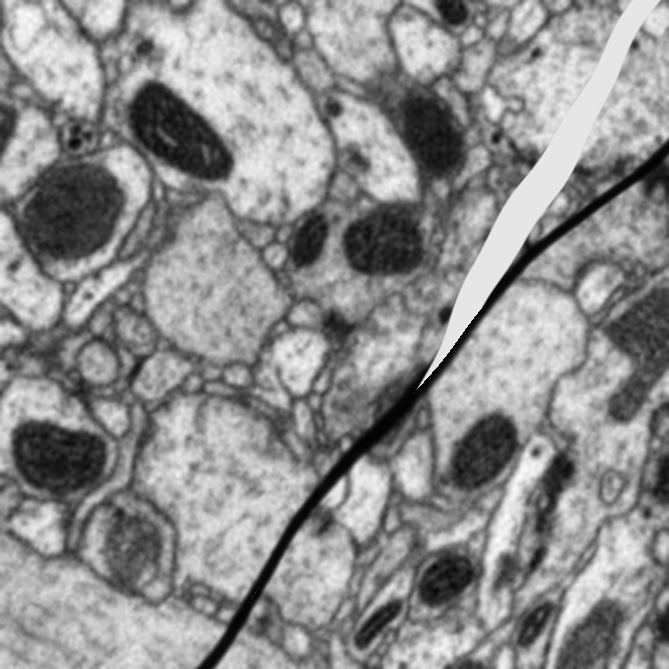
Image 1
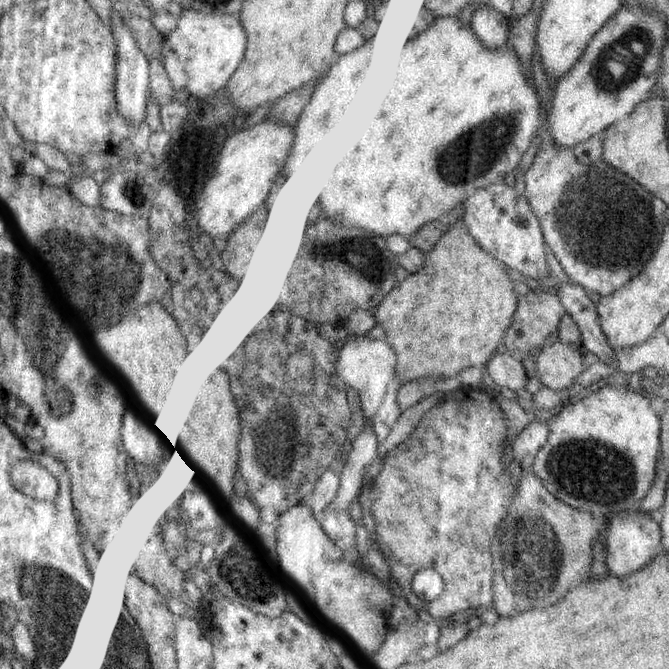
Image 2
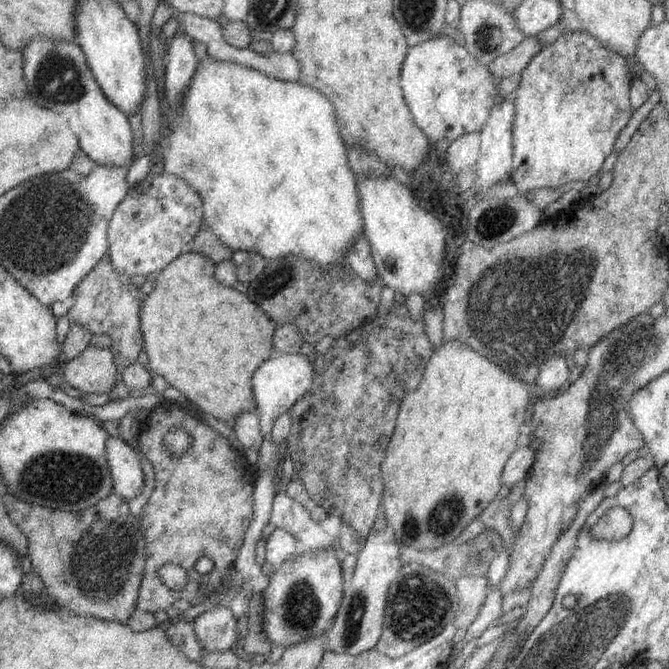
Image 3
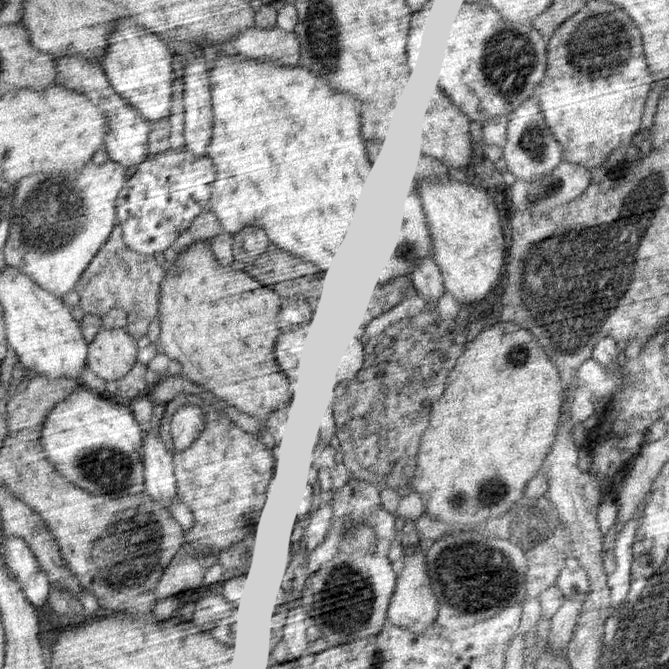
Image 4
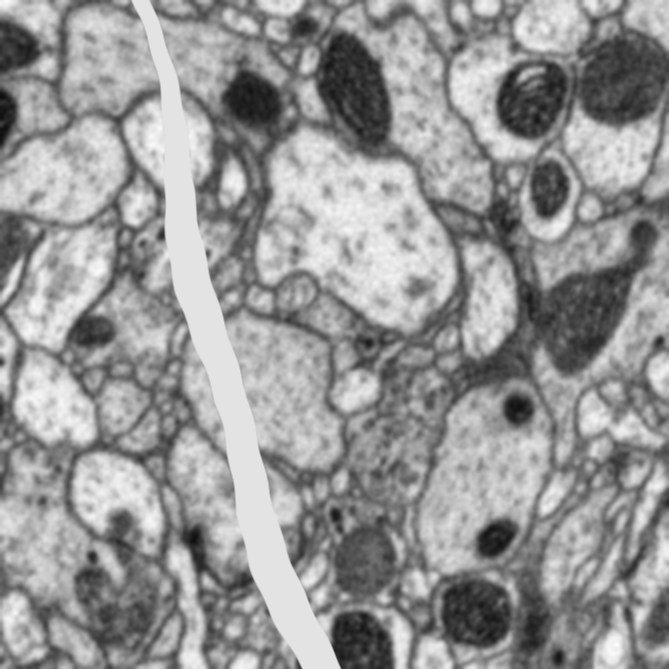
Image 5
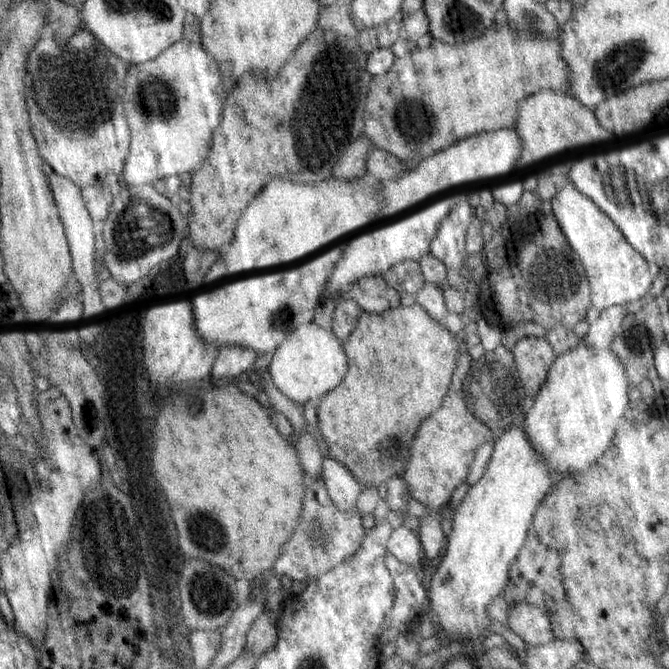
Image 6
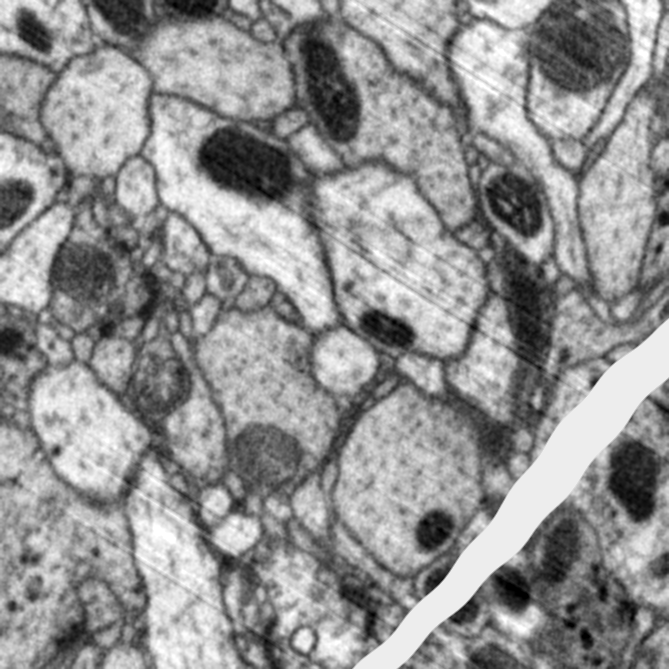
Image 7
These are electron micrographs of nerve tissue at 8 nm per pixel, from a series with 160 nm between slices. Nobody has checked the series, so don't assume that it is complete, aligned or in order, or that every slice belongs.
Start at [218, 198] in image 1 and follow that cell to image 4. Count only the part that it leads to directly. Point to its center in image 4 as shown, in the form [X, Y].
[219, 325]

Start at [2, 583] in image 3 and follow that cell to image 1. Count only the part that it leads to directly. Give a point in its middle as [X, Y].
[43, 524]

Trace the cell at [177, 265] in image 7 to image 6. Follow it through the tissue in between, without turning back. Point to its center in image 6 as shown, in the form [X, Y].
[448, 246]

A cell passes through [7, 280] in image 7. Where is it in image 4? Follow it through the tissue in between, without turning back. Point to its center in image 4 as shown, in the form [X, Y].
[60, 222]

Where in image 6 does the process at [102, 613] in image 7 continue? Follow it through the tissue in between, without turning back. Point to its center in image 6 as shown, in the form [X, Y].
[530, 622]

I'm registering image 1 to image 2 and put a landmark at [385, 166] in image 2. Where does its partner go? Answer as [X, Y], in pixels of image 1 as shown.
[284, 163]

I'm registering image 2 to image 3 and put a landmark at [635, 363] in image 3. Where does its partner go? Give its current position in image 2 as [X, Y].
[19, 301]

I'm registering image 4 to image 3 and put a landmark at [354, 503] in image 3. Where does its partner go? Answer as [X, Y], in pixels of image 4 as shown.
[398, 476]

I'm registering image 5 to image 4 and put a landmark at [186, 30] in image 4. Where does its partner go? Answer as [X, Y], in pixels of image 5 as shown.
[211, 69]

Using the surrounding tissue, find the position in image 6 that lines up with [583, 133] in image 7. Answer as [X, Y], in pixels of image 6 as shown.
[68, 176]

